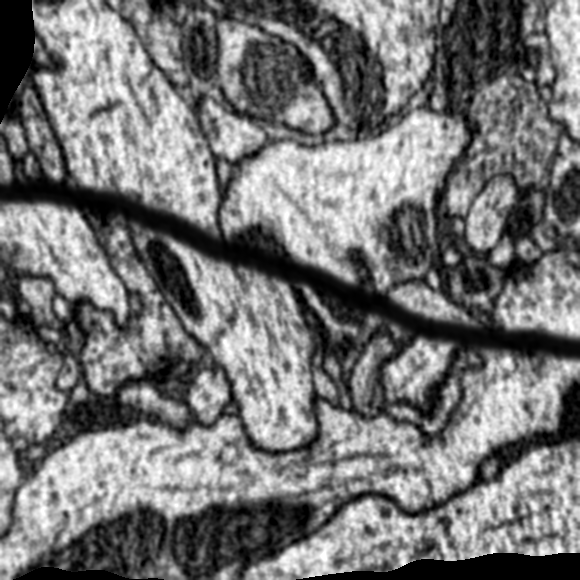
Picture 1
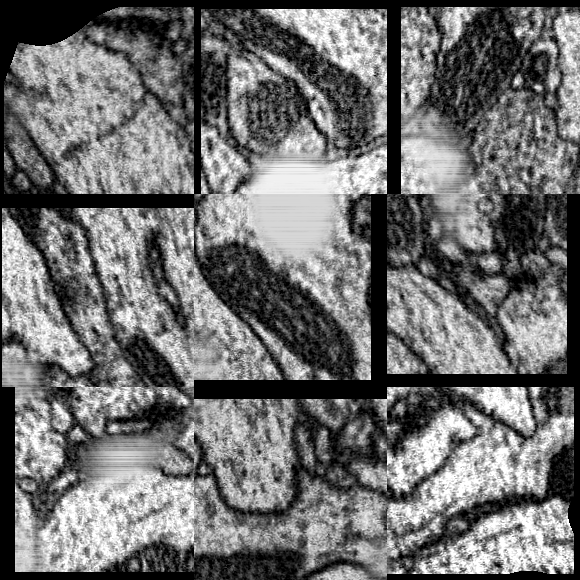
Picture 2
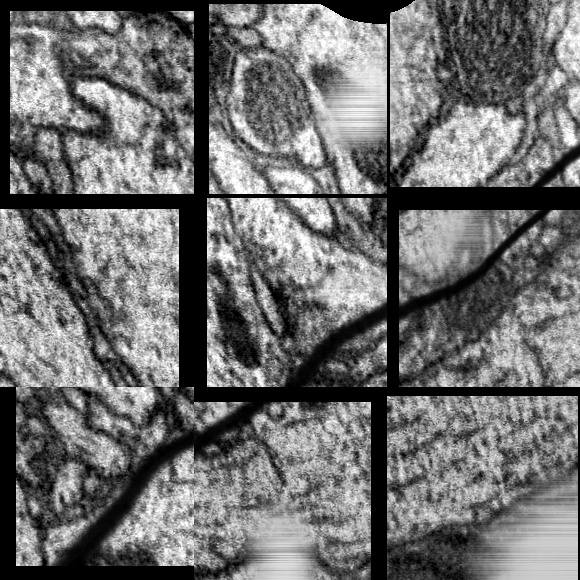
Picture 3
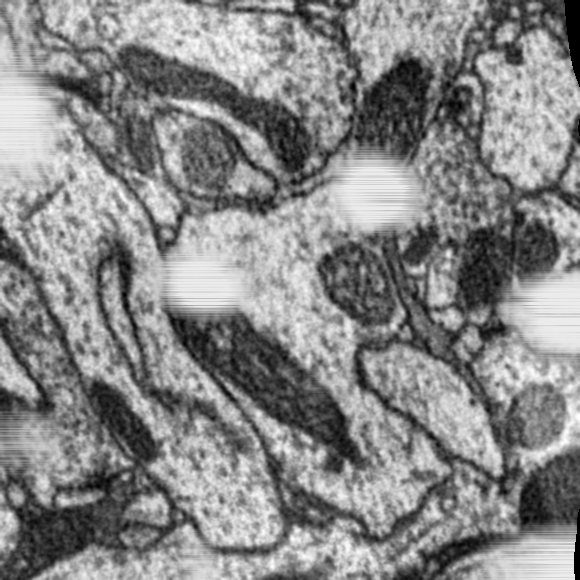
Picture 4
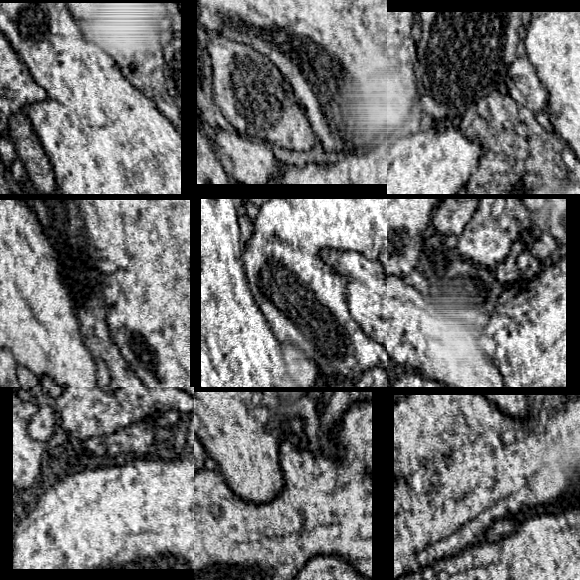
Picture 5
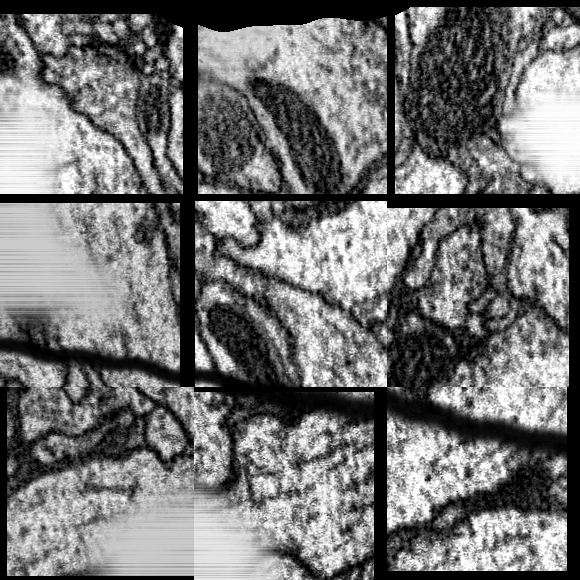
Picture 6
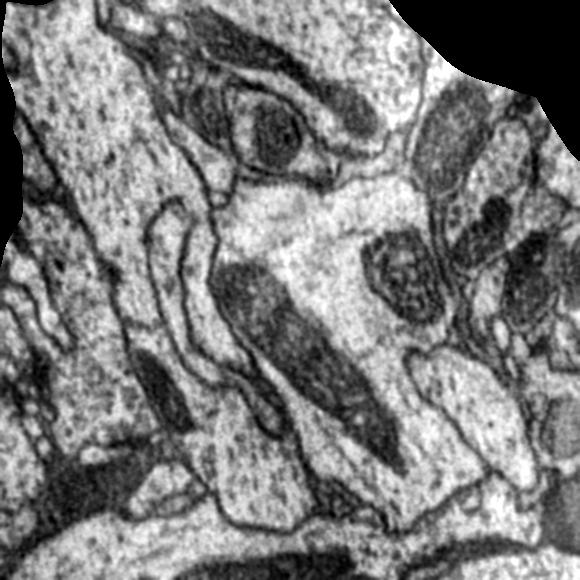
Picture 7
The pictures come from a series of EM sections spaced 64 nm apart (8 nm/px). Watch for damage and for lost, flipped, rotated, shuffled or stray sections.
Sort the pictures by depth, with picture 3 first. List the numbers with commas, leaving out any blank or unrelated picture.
3, 6, 5, 1, 2, 4, 7

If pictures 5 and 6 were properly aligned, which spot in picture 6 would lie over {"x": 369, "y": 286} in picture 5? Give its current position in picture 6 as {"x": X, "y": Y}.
{"x": 326, "y": 345}

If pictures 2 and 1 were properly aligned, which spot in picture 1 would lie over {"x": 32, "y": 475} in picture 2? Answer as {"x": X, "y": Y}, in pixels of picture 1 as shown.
{"x": 25, "y": 435}

